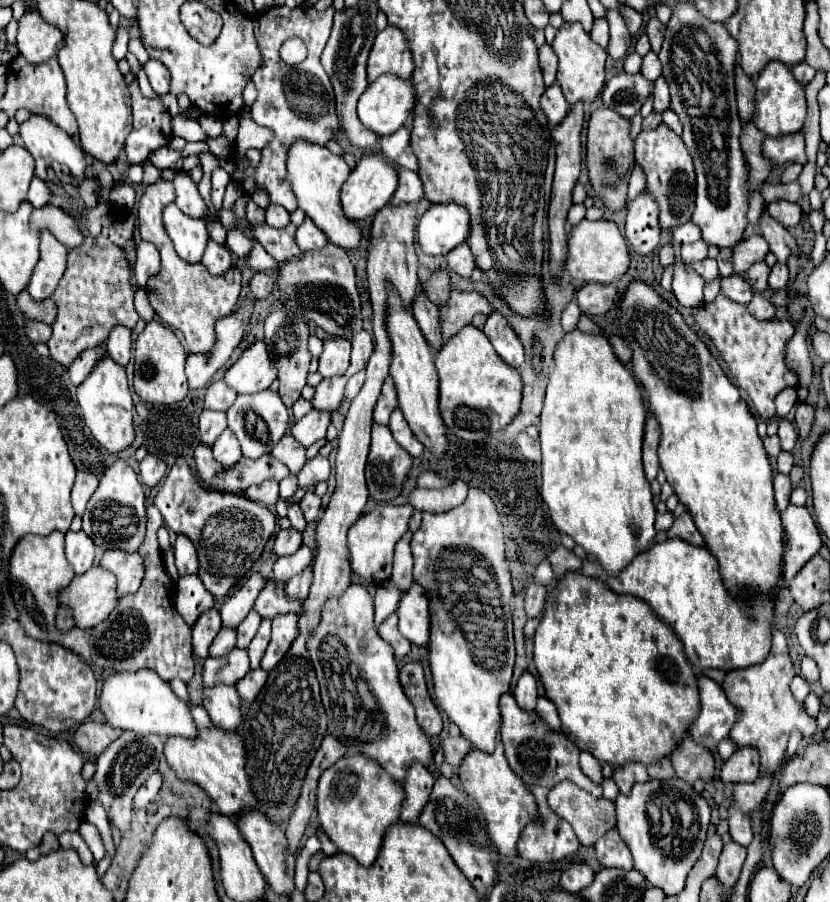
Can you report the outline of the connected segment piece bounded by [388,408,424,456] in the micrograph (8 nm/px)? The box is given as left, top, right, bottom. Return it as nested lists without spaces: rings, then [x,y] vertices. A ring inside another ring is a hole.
[[[396,408],[392,414],[390,414],[390,430],[392,430],[392,436],[394,436],[394,440],[410,454],[410,456],[420,456],[422,454],[422,450],[424,450],[424,446],[422,446],[422,442],[416,438],[416,434],[410,430],[410,426],[408,426],[408,422],[404,420],[404,416],[402,416],[402,412]]]

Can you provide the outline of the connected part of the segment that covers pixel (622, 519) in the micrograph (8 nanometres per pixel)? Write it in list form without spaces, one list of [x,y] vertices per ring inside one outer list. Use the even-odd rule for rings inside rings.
[[[574,330],[556,348],[544,408],[540,414],[542,444],[542,500],[560,532],[566,532],[594,556],[608,576],[618,576],[630,560],[646,550],[656,536],[656,506],[650,482],[642,470],[642,426],[644,400],[630,370],[618,362],[610,344],[602,336]]]

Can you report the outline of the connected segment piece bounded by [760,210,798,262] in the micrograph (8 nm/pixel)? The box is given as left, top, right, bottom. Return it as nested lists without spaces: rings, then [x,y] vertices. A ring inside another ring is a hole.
[[[766,210],[762,212],[762,218],[760,218],[760,232],[762,232],[764,240],[768,242],[770,250],[782,262],[786,262],[788,254],[798,250],[796,238],[788,230],[784,230],[778,222],[774,222],[774,218],[770,218],[770,214]]]

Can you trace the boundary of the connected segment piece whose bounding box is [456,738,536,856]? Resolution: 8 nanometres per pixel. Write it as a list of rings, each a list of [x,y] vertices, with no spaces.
[[[498,738],[496,750],[492,754],[470,748],[470,752],[462,758],[462,764],[456,768],[456,774],[460,778],[462,790],[478,804],[480,812],[484,814],[488,836],[494,842],[494,846],[500,850],[500,854],[516,856],[516,840],[522,832],[522,828],[534,820],[536,816],[536,802],[530,790],[524,786],[522,778],[518,778],[504,756],[502,740]]]

